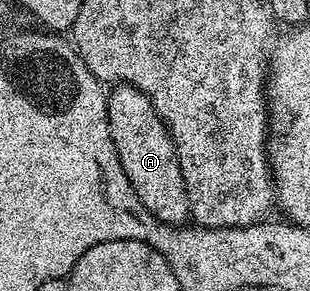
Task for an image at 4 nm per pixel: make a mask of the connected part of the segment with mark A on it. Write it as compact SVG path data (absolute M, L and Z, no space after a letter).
M113 86L108 95L108 124L120 164L126 169L126 175L138 193L138 201L142 201L142 205L146 205L148 212L160 223L187 224L190 204L184 174L176 156L176 143L146 93L137 87Z

